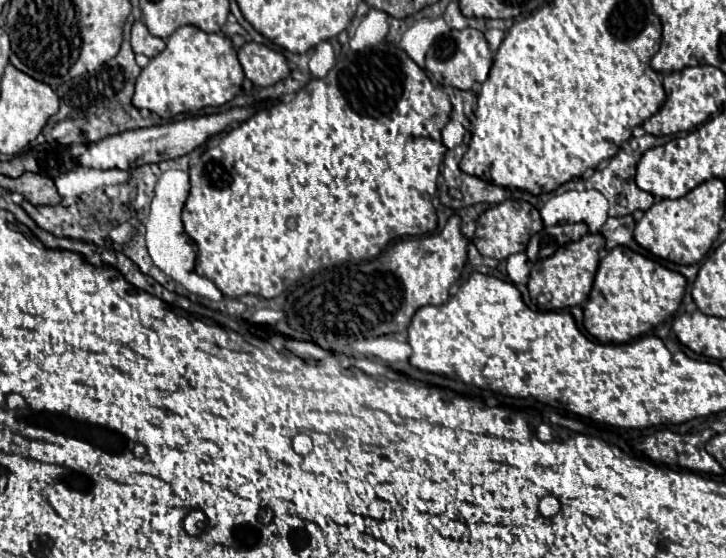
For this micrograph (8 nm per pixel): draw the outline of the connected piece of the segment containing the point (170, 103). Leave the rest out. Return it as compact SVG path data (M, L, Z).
M185 25L167 39L167 47L137 77L133 105L149 109L161 119L173 119L181 113L197 113L203 107L219 107L231 101L241 91L243 79L243 67L229 37Z

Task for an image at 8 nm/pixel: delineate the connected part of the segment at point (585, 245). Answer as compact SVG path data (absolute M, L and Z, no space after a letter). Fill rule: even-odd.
M587 233L579 241L557 249L555 255L535 263L531 269L531 279L527 283L531 301L541 309L565 309L587 301L599 265L599 252L604 247L605 238L601 234Z

